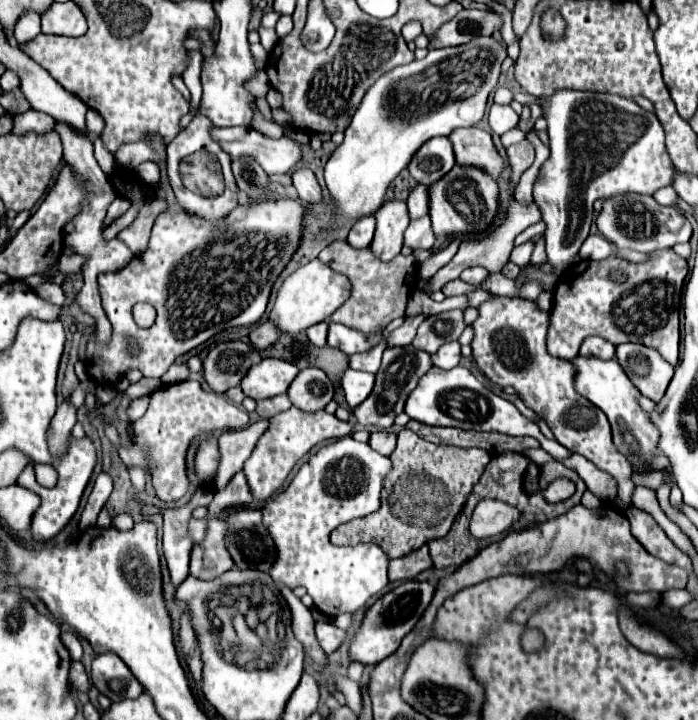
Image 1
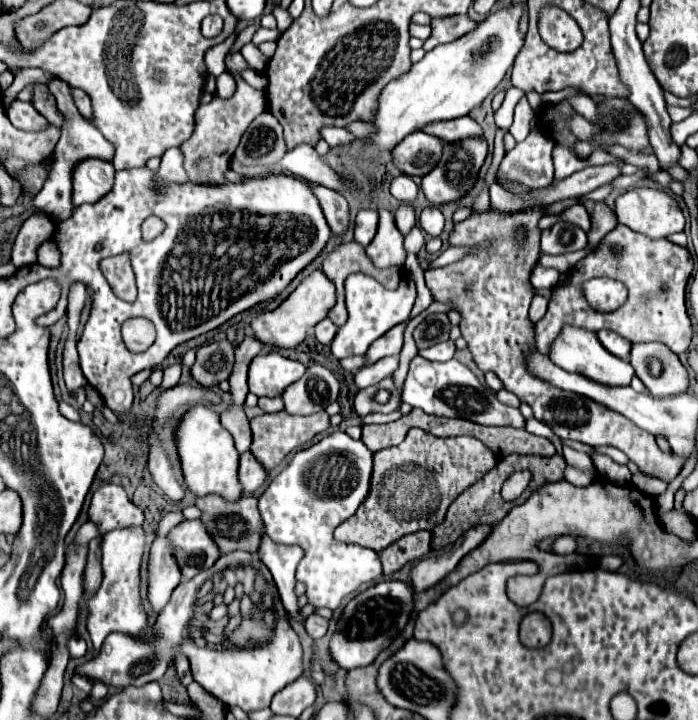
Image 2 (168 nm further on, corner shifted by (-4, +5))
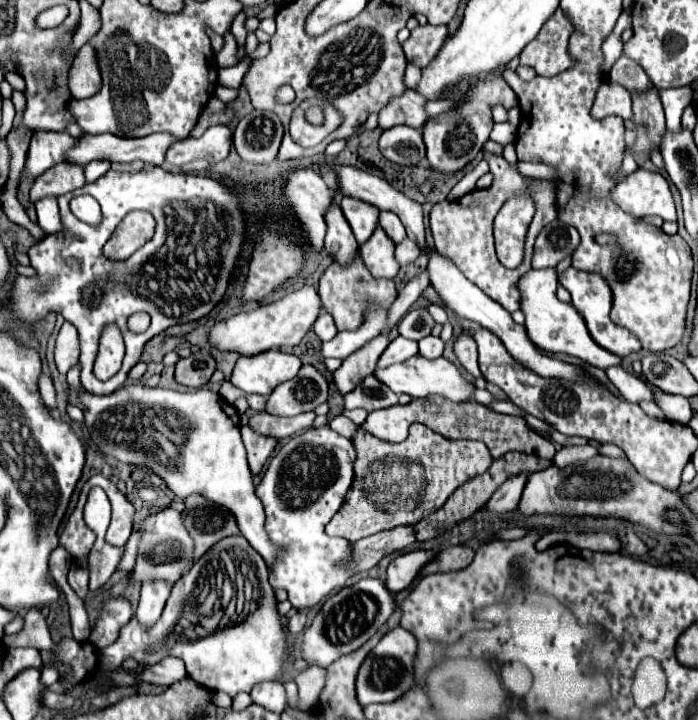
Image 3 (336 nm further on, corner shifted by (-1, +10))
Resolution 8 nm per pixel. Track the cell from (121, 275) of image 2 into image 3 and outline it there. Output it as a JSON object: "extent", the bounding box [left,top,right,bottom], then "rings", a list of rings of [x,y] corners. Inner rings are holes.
{"extent":[103,211,155,259],"rings":[[[147,211],[129,213],[115,229],[109,243],[103,247],[105,255],[111,259],[127,259],[141,245],[145,245],[155,231],[155,219]]]}

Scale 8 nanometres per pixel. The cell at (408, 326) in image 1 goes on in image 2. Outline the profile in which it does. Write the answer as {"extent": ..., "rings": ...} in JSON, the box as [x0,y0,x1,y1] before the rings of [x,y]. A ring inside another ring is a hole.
{"extent":[366,322,406,364],"rings":[[[402,322],[400,326],[388,330],[388,334],[384,334],[384,338],[378,338],[372,348],[368,348],[366,356],[368,356],[368,364],[374,364],[376,360],[384,358],[384,356],[396,356],[402,350],[402,342],[404,342],[404,330],[406,330],[406,322]]]}

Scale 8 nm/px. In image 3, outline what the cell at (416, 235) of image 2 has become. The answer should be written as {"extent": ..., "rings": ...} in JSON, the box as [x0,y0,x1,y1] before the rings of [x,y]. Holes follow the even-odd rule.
{"extent":[395,239,421,267],"rings":[[[405,239],[405,241],[401,241],[401,243],[395,247],[395,259],[397,259],[397,263],[399,263],[401,267],[413,263],[419,255],[421,255],[421,251],[419,251],[419,247],[417,247],[411,239]]]}

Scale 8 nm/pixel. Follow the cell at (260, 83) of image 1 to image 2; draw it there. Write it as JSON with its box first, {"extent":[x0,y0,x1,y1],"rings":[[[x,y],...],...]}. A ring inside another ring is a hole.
{"extent":[226,52,250,72],"rings":[[[236,52],[236,54],[228,54],[226,56],[226,68],[228,70],[236,70],[236,72],[242,72],[242,70],[246,70],[246,68],[250,68],[248,66],[248,62],[242,58],[242,54],[240,52]]]}

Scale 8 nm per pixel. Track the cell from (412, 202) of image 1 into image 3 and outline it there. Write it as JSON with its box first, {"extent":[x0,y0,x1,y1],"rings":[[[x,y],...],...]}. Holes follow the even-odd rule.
{"extent":[379,211,407,243],"rings":[[[381,211],[381,215],[379,215],[379,225],[381,225],[383,231],[387,233],[387,237],[389,237],[391,241],[395,241],[395,243],[399,243],[401,239],[407,237],[403,223],[401,223],[399,217],[397,217],[395,213],[391,213],[391,211]]]}

